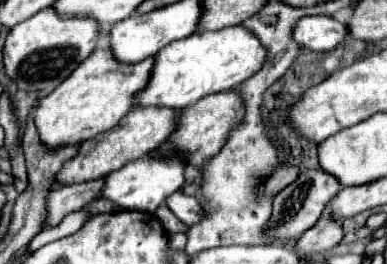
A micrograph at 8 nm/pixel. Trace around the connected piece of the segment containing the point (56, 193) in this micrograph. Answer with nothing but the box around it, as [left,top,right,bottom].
[47,178,103,226]

